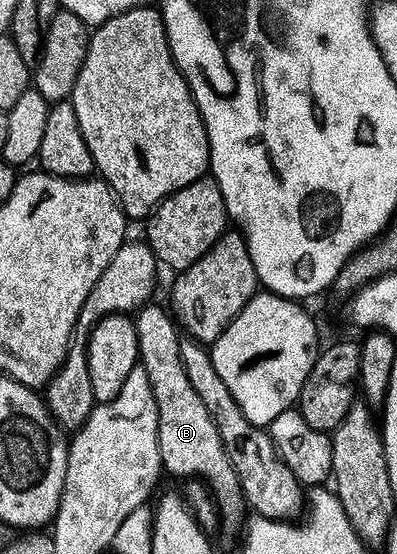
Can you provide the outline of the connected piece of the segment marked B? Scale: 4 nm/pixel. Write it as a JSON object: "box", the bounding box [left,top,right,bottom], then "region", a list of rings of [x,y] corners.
{"box":[135,305,233,480],"region":[[[153,305],[140,307],[135,325],[139,362],[151,380],[157,405],[157,443],[161,449],[161,465],[166,471],[178,470],[185,480],[204,476],[209,469],[213,469],[218,475],[229,474],[229,469],[233,466],[231,463],[225,466],[229,458],[225,455],[225,445],[221,443],[215,420],[211,412],[207,412],[207,404],[199,400],[199,392],[191,388],[191,380],[187,378],[187,368],[181,355],[182,339],[177,338],[179,327],[166,309],[164,311]]]}

